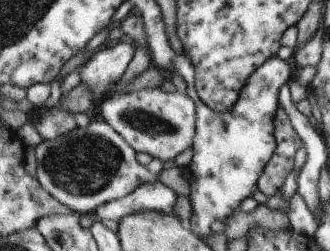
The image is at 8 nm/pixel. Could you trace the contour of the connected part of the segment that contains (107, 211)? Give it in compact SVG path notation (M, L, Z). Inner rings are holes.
M161 181L140 186L131 194L120 199L109 201L101 205L93 215L97 220L113 220L121 222L126 216L145 211L161 211L173 213L176 207L178 194Z

